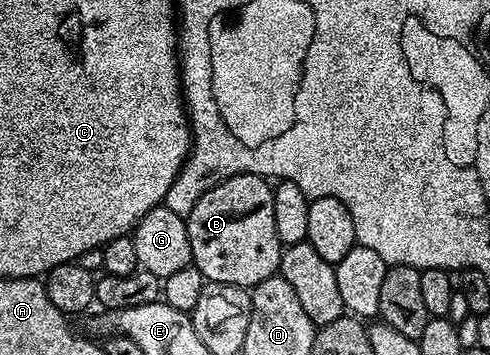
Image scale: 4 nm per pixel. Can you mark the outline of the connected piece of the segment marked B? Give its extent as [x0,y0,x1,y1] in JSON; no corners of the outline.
[185,173,281,290]

